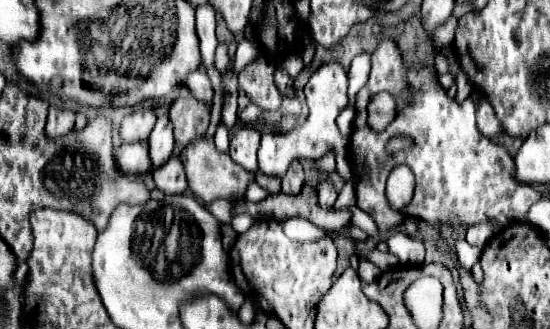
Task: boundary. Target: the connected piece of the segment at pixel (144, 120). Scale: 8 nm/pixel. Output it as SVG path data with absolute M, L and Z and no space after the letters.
M144 108L140 112L132 112L124 116L120 126L120 138L122 142L136 142L136 140L148 140L152 128L156 124L156 116L150 108Z

